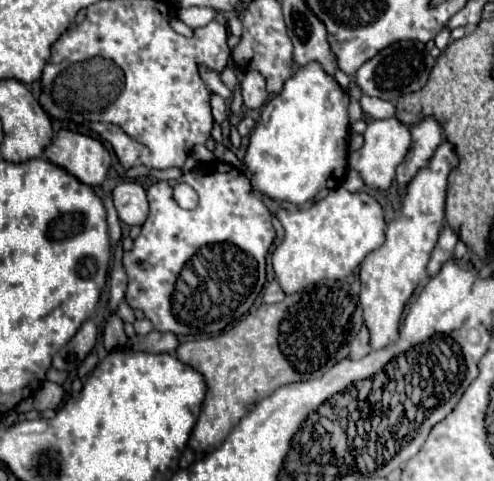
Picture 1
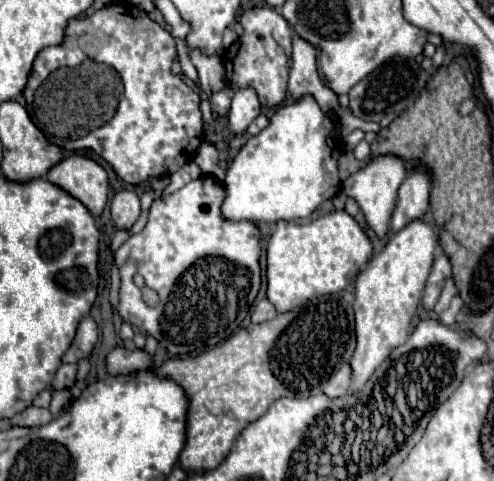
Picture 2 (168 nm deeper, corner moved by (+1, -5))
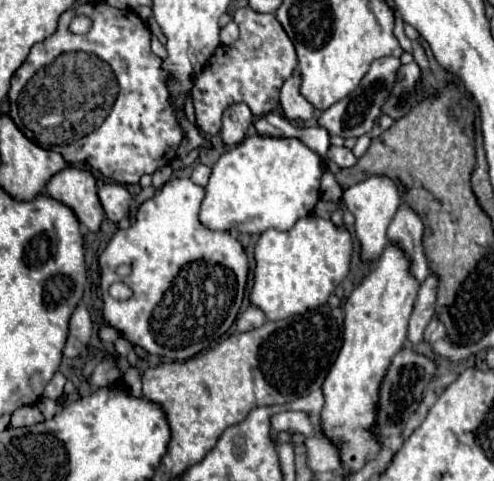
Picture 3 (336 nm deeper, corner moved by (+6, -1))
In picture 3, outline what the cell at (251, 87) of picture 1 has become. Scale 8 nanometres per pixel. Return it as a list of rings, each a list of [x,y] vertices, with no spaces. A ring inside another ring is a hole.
[[[238,102],[238,104],[232,104],[224,110],[224,116],[222,116],[222,140],[224,144],[232,146],[232,144],[238,144],[244,136],[246,136],[246,130],[250,128],[254,116],[250,112],[250,108],[244,104],[244,102]]]

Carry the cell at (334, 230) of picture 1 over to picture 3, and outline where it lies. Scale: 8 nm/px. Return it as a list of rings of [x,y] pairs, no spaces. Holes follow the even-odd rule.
[[[306,216],[300,218],[288,232],[280,232],[274,228],[262,232],[256,242],[254,256],[256,256],[256,274],[254,274],[256,278],[250,296],[252,304],[264,310],[268,320],[282,320],[286,316],[294,316],[324,304],[328,296],[334,292],[334,288],[348,276],[352,260],[352,236],[344,226],[334,226],[330,220]]]

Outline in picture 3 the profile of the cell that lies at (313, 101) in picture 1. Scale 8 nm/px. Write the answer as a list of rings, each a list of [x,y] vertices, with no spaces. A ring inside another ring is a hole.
[[[248,136],[220,156],[212,168],[200,220],[210,230],[236,230],[260,234],[266,228],[286,230],[298,218],[313,213],[320,198],[324,160],[300,138]]]

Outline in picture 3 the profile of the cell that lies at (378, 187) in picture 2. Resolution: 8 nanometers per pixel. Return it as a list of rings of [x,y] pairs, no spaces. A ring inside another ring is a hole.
[[[372,174],[368,176],[366,180],[350,186],[344,190],[342,194],[342,200],[346,204],[346,208],[354,214],[356,218],[356,236],[362,244],[362,258],[364,260],[376,260],[384,246],[388,244],[388,236],[386,236],[386,228],[390,224],[390,220],[394,218],[394,212],[398,210],[402,198],[400,198],[400,192],[398,192],[398,186],[388,178],[388,176],[382,176],[382,174]]]

